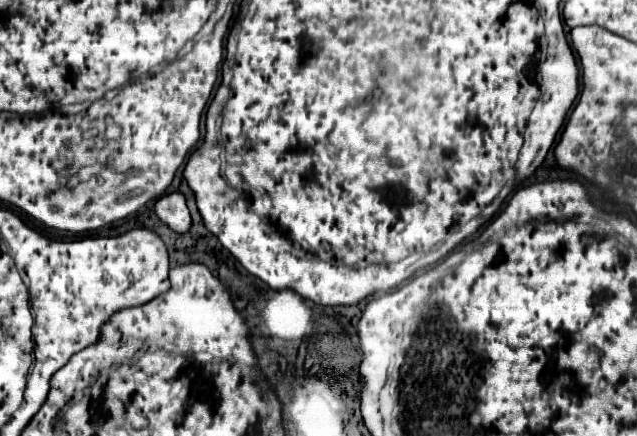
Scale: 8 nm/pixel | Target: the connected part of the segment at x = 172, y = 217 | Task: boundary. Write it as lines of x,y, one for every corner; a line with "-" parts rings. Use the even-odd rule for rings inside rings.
167,193
155,203
157,217
177,233
185,233
191,227
191,215
185,205
183,193

